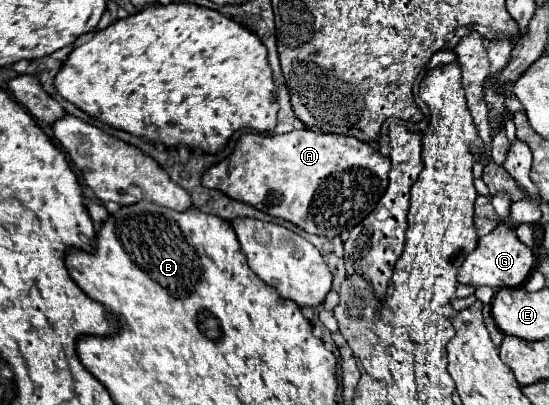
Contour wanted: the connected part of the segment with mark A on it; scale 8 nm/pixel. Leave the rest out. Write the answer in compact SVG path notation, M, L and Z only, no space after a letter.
M297 129L283 135L245 133L239 137L233 153L227 159L211 165L203 173L201 185L219 189L231 199L249 203L263 213L291 221L307 233L337 237L351 231L355 223L363 221L363 217L375 209L379 197L383 197L387 189L389 169L391 163L387 157L383 157L371 145L349 135L317 133L313 129Z

